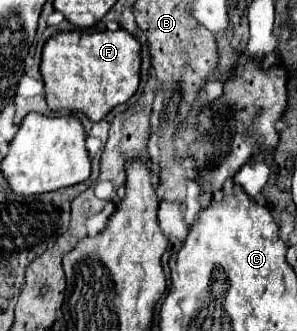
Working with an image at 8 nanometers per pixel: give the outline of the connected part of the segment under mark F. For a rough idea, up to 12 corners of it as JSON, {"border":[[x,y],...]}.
{"border":[[127,31],[43,45],[51,111],[101,121],[139,85]]}

